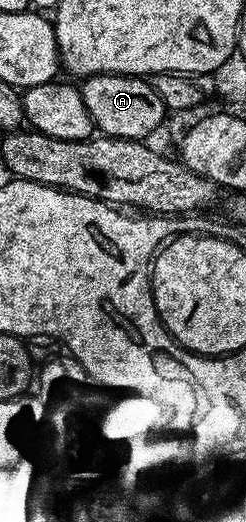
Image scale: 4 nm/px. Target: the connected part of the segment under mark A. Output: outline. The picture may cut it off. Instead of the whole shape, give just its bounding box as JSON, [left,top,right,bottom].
[81,73,169,140]

